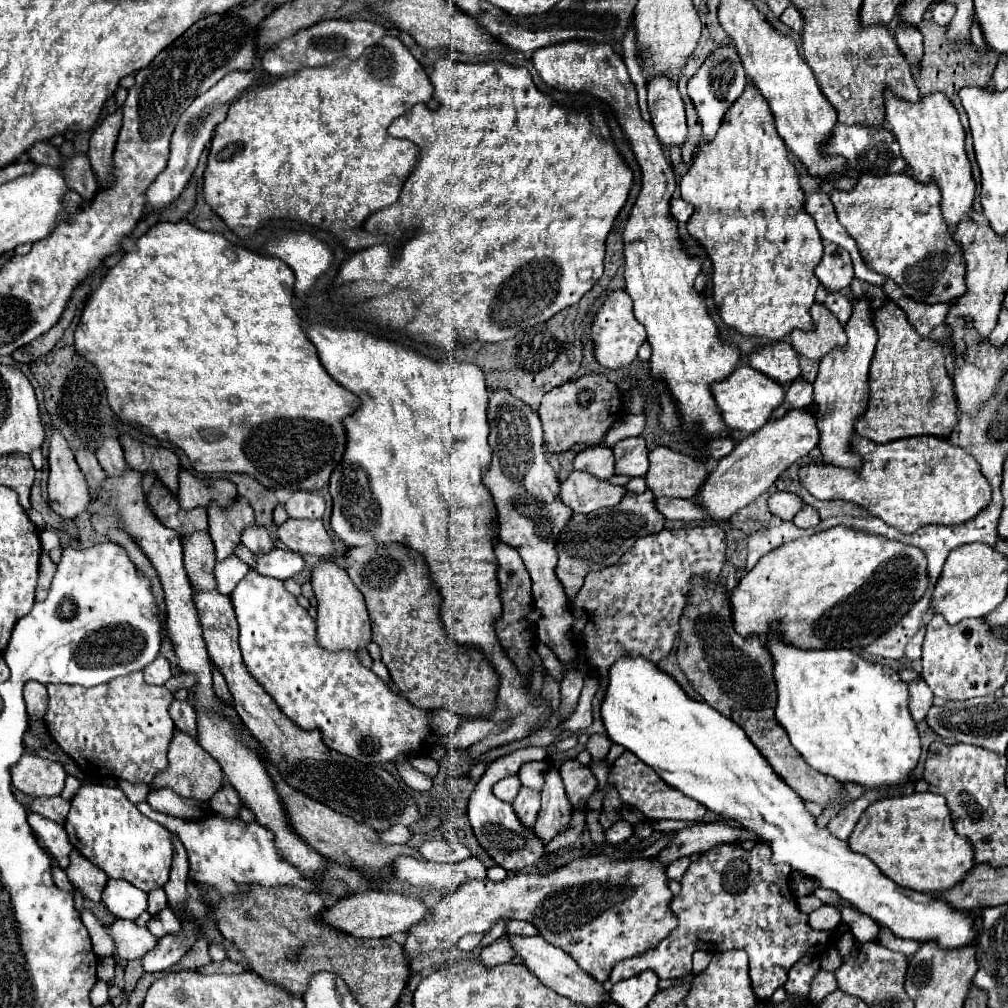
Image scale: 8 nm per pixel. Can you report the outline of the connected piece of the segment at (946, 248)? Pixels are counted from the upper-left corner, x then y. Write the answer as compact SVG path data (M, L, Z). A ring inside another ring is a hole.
M906 173L882 177L862 175L852 191L832 191L830 199L834 203L838 221L846 227L850 237L856 239L866 265L896 281L908 297L920 303L948 303L964 295L966 265L962 259L962 249L960 243L954 241L942 217L940 189L936 189L936 185L920 185L920 181Z

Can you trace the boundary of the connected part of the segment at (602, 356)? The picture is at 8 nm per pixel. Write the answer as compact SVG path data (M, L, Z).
M624 289L612 291L606 297L602 307L594 315L590 331L590 339L594 343L594 359L606 369L622 369L630 365L636 359L638 347L646 341L646 329L636 321L632 311L632 299Z

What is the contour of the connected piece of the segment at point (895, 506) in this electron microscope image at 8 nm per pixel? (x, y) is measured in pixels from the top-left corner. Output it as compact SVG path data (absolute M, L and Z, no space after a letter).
M854 435L850 441L852 453L856 453L862 459L862 467L858 469L846 469L836 465L826 465L822 459L818 459L812 465L800 467L800 483L804 489L808 489L816 499L844 499L852 501L860 507L864 507L870 515L880 517L888 525L912 533L922 525L936 523L936 525L958 525L968 519L972 519L976 513L980 513L988 501L992 499L992 489L986 477L980 471L980 465L958 445L952 445L950 441L922 435L922 437L908 437L898 439L892 443L878 445L870 439L864 439L860 435Z

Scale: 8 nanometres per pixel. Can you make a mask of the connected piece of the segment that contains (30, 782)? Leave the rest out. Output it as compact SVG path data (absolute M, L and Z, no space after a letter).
M24 753L22 759L10 767L10 773L12 785L30 797L60 795L68 777L58 761L42 759L32 753Z

